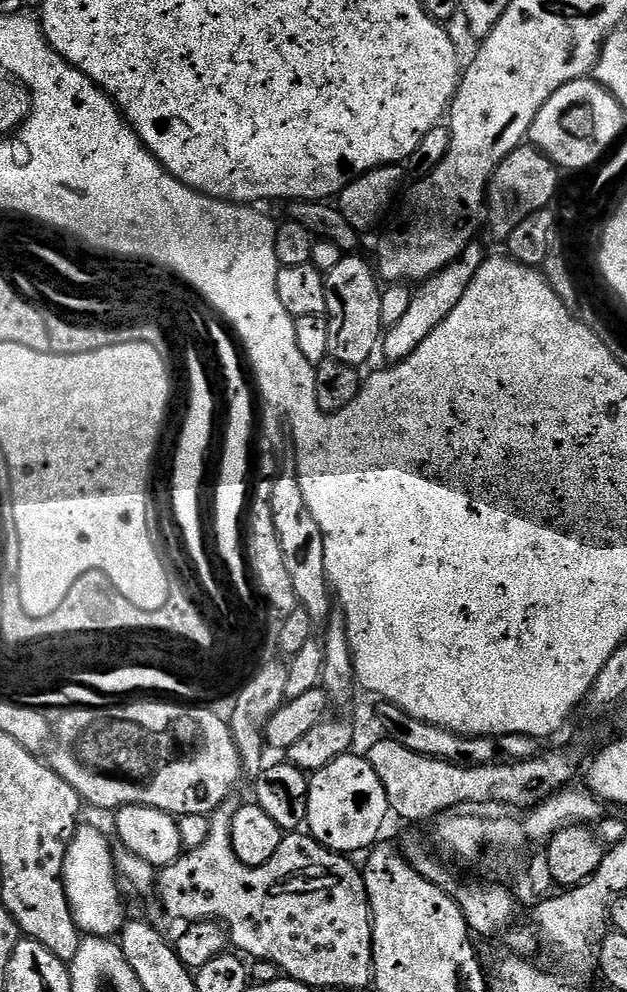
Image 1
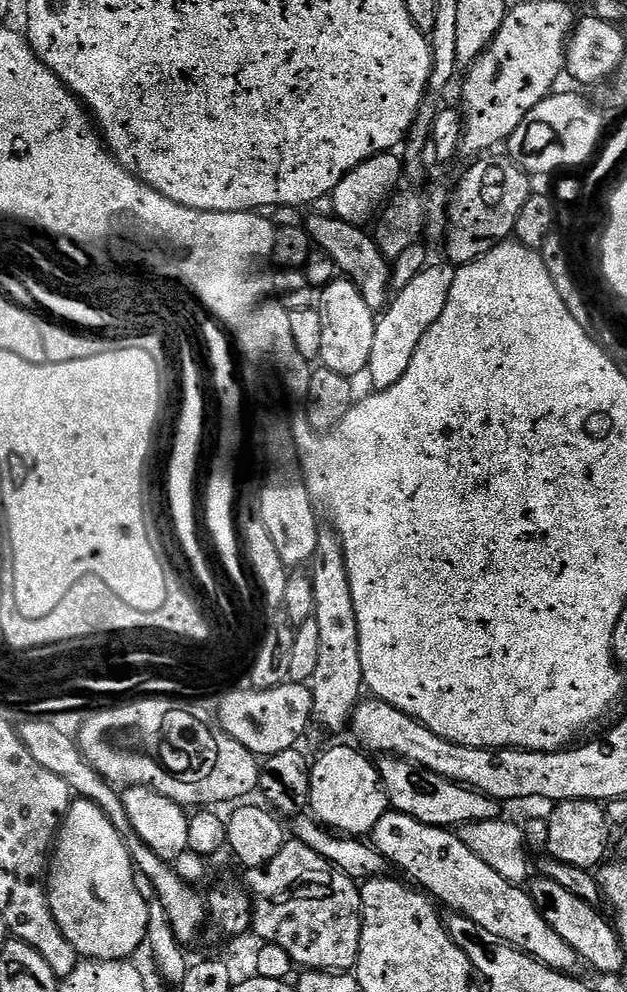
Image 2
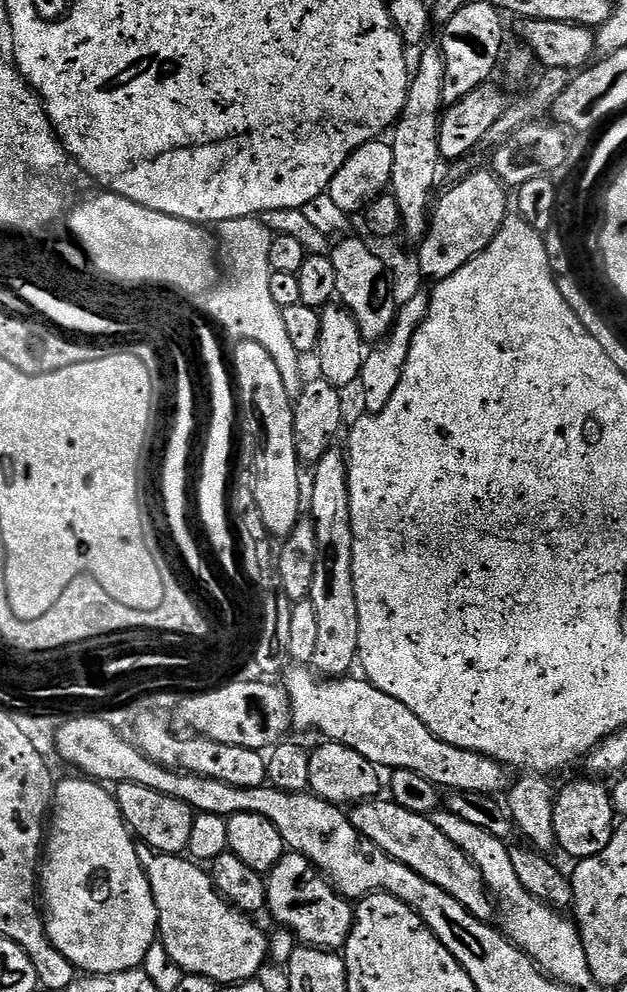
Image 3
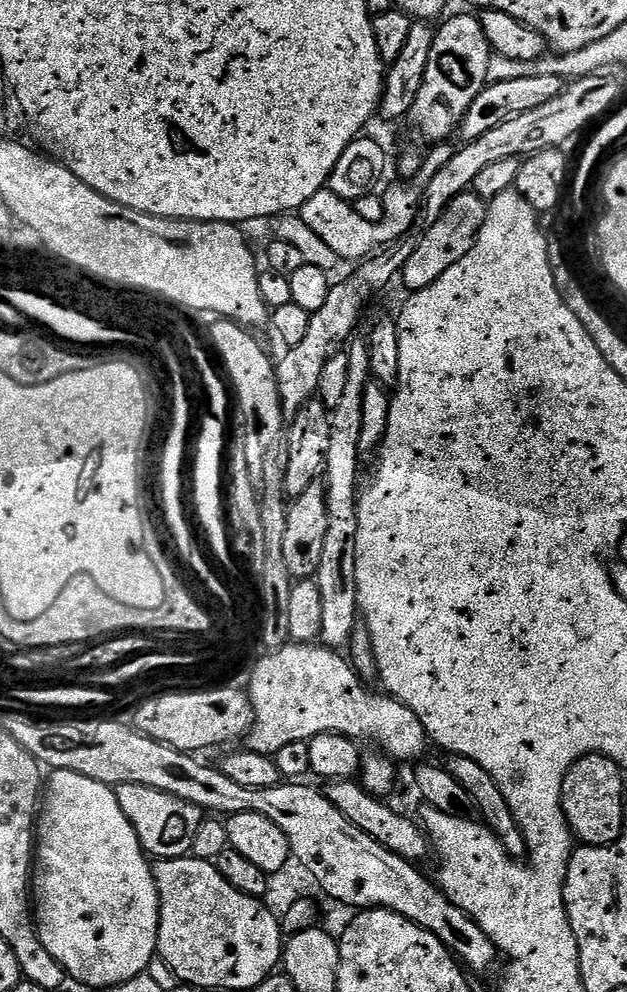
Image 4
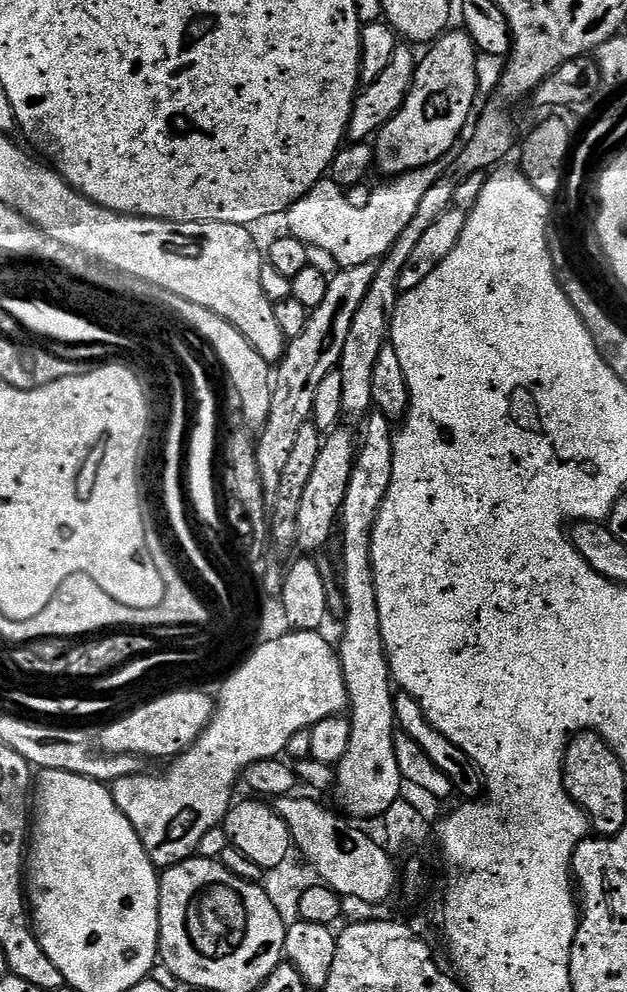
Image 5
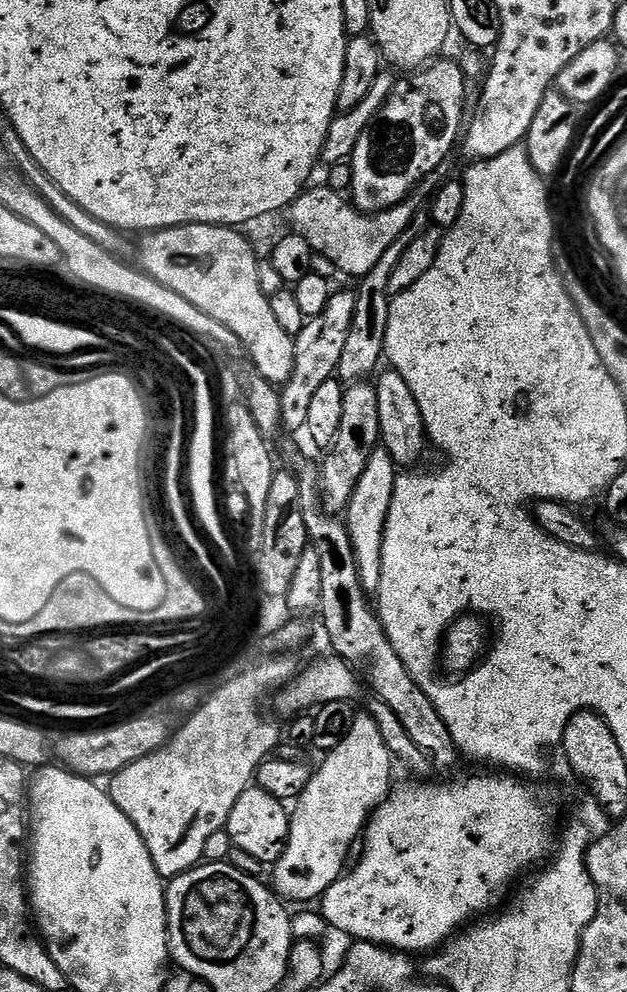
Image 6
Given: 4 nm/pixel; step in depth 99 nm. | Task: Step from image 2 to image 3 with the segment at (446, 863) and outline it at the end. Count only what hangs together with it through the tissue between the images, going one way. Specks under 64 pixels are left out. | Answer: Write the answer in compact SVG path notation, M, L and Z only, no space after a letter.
M373 798L355 805L351 809L350 819L363 836L374 842L374 846L381 848L390 858L410 866L410 870L422 874L426 882L442 886L442 890L458 898L458 902L462 902L462 906L466 906L466 910L470 910L474 918L485 922L493 919L491 916L494 900L484 885L480 870L463 849L438 830L431 818L398 806L391 798Z

